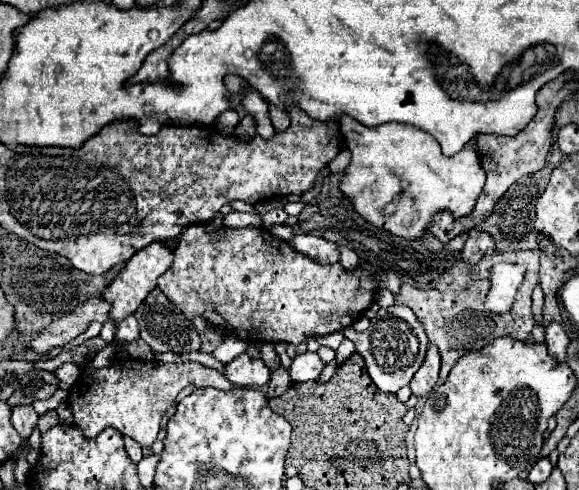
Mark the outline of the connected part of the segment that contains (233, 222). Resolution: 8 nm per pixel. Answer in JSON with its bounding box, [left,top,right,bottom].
[224,213,264,227]

